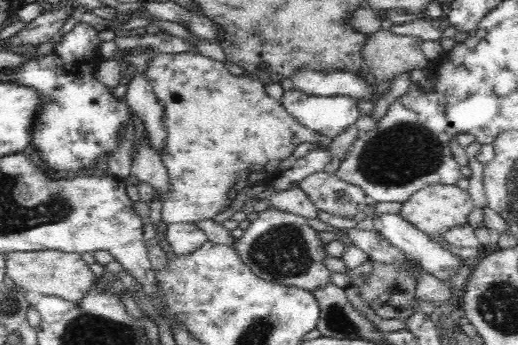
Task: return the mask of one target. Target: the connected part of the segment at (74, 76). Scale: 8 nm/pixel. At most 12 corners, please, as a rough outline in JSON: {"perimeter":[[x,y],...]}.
{"perimeter":[[79,21],[16,85],[38,92],[30,144],[76,176],[132,120],[94,78],[96,29]]}

